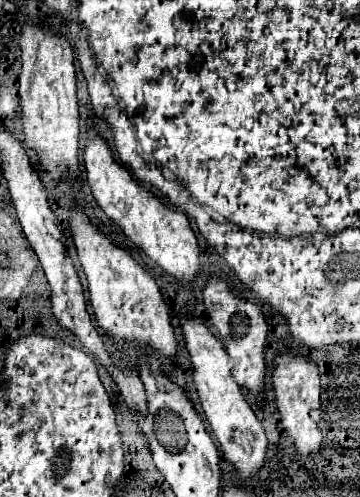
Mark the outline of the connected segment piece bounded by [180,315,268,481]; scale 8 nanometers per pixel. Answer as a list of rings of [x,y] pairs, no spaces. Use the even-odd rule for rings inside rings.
[[[180,315],[180,327],[184,335],[184,343],[188,349],[188,357],[192,363],[194,385],[202,403],[202,409],[208,417],[212,433],[220,441],[224,457],[238,469],[240,481],[248,481],[262,467],[266,457],[266,433],[262,423],[256,419],[248,399],[242,393],[242,387],[232,377],[232,361],[220,343],[212,335],[212,331],[202,323],[202,319],[194,319],[192,315]]]

